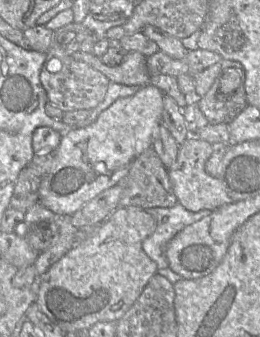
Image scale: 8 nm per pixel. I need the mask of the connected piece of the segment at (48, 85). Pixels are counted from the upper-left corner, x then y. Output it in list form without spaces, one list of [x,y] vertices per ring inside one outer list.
[[[53,40],[46,54],[40,81],[48,101],[63,112],[97,107],[104,100],[110,84],[110,80],[103,73],[85,62],[72,58],[67,53],[66,47],[56,40]]]

